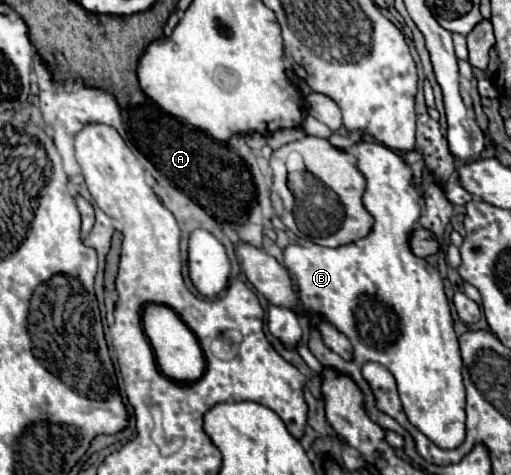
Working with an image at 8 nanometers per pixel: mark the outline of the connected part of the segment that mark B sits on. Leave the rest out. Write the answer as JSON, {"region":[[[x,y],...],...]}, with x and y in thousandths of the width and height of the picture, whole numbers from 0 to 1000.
{"region":[[[705,299],[697,307],[697,333],[701,333],[701,349],[705,358],[712,362],[720,387],[716,387],[716,408],[712,408],[712,434],[724,442],[724,451],[732,455],[732,476],[728,476],[728,488],[716,497],[716,501],[705,501],[689,514],[677,514],[677,518],[661,518],[661,522],[638,522],[638,518],[626,518],[603,503],[595,503],[591,514],[564,514],[556,522],[556,560],[564,564],[564,573],[579,585],[579,598],[583,598],[583,611],[587,611],[587,632],[591,640],[599,644],[599,653],[614,657],[614,661],[630,661],[642,678],[650,678],[658,686],[661,699],[677,703],[677,712],[689,720],[693,728],[693,758],[689,762],[673,762],[661,745],[654,745],[650,737],[634,737],[634,724],[626,716],[626,703],[618,695],[611,695],[607,703],[607,720],[603,720],[603,733],[607,741],[626,758],[630,771],[638,775],[650,775],[665,787],[677,787],[685,792],[697,808],[701,804],[712,804],[708,796],[708,771],[712,762],[740,762],[748,771],[755,771],[763,779],[763,787],[771,792],[775,800],[775,813],[779,813],[779,829],[783,829],[783,842],[787,842],[787,855],[791,855],[791,867],[802,884],[802,893],[810,901],[818,901],[834,922],[841,922],[853,939],[861,943],[896,943],[904,931],[908,931],[912,918],[912,821],[908,808],[904,808],[904,749],[900,749],[900,733],[896,733],[896,712],[888,703],[888,691],[885,691],[885,665],[881,665],[881,644],[877,644],[877,632],[873,632],[873,619],[869,619],[869,598],[865,598],[865,585],[857,573],[841,573],[841,556],[830,547],[830,543],[814,543],[802,526],[802,514],[798,514],[798,497],[802,497],[802,484],[810,480],[810,467],[818,467],[822,459],[822,404],[814,392],[802,387],[806,379],[806,358],[798,345],[791,345],[787,328],[779,328],[775,320],[767,320],[763,312],[748,307],[748,303],[736,303],[736,299]]]}

